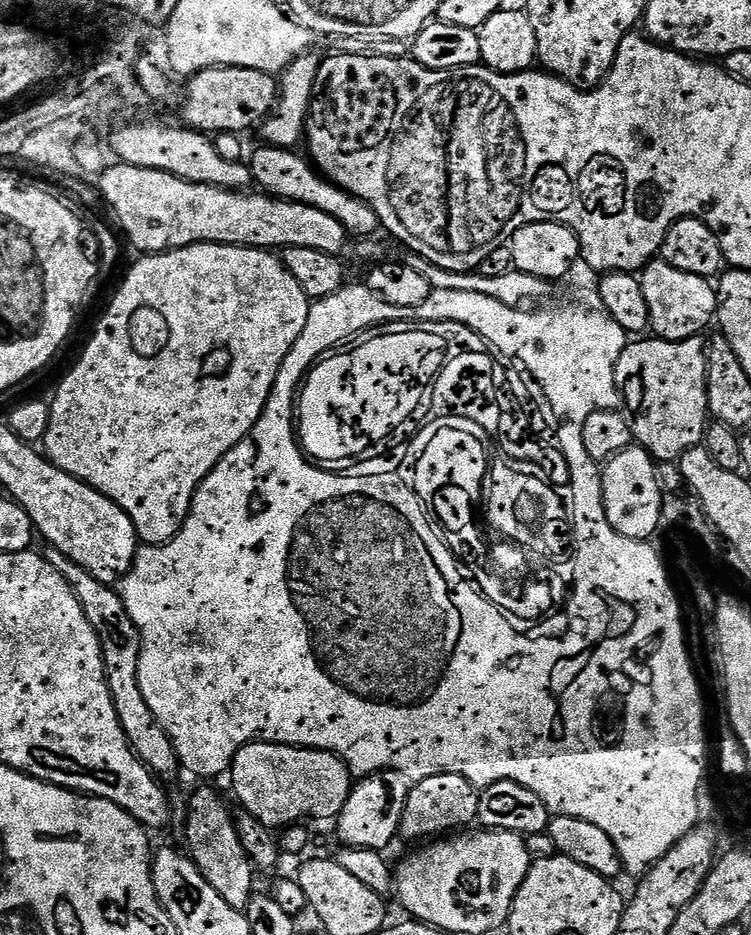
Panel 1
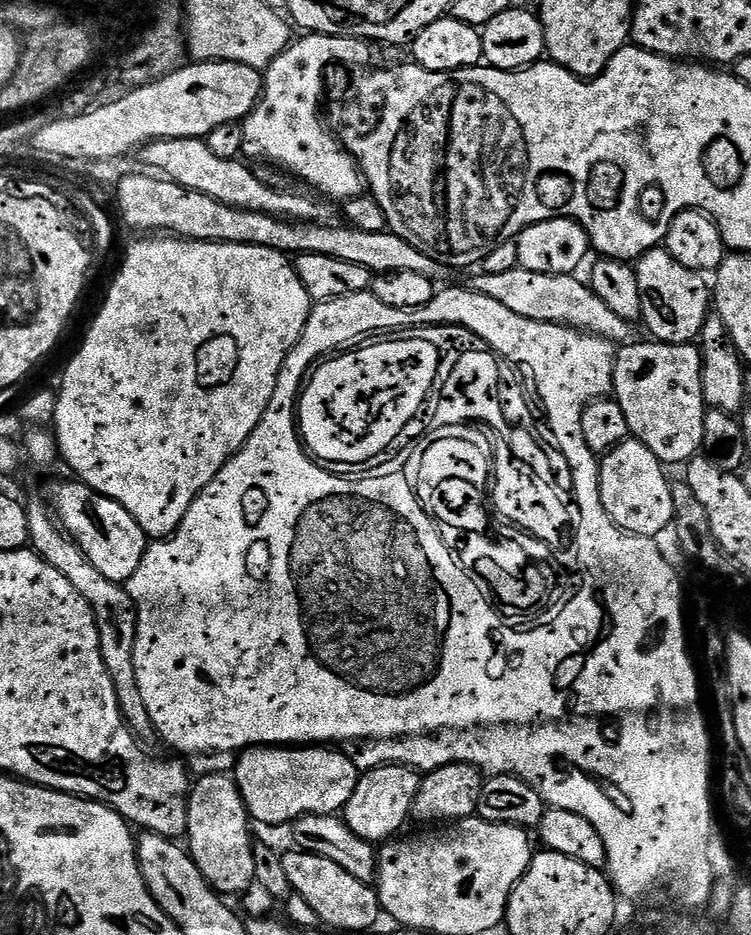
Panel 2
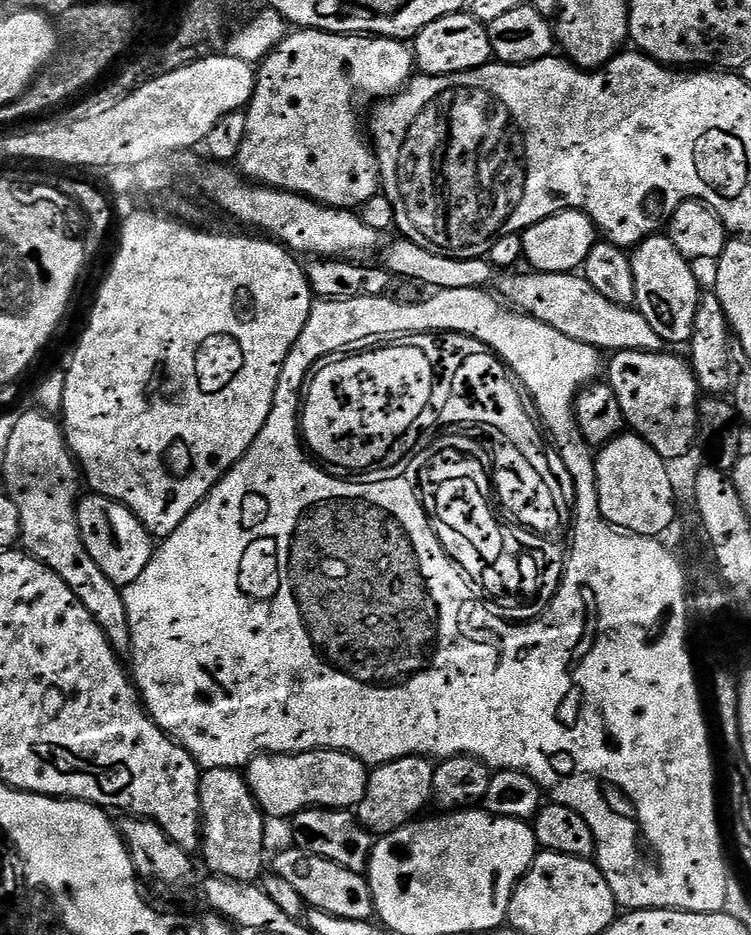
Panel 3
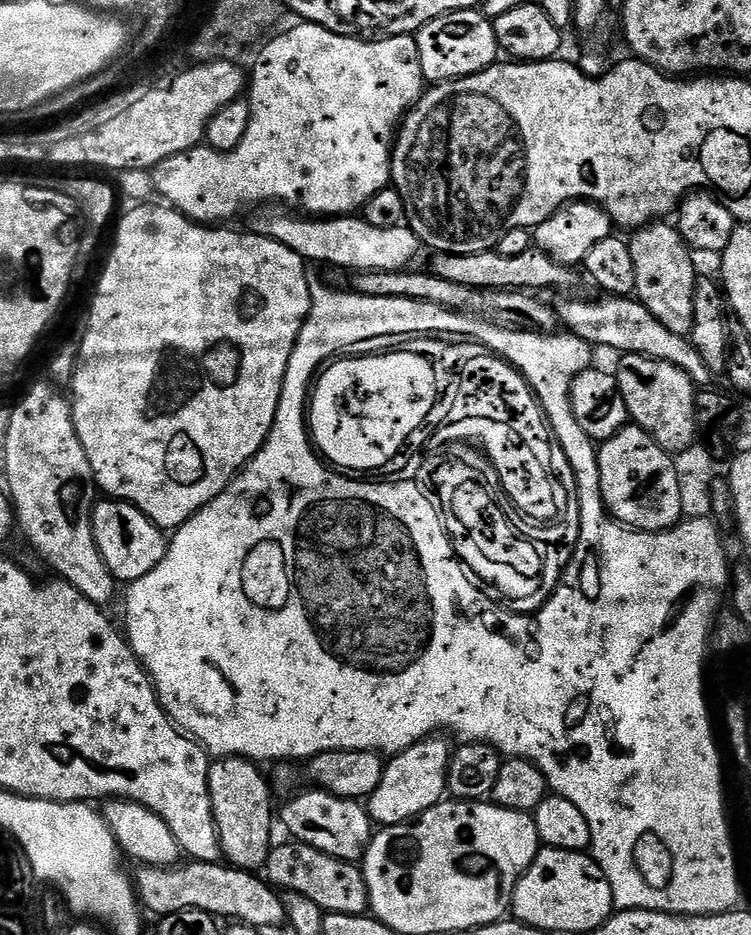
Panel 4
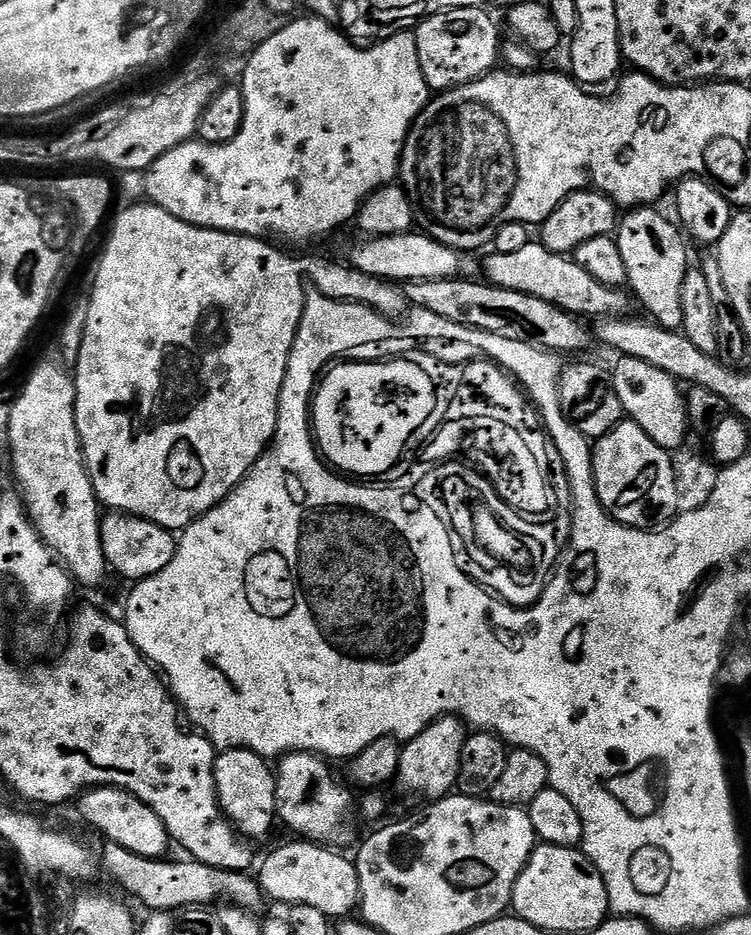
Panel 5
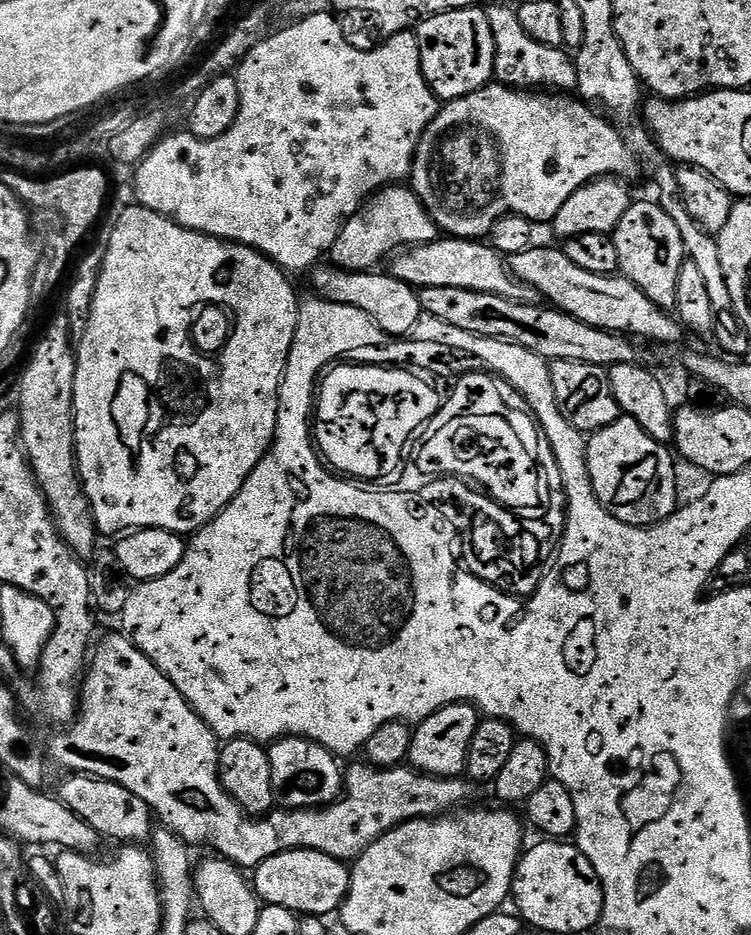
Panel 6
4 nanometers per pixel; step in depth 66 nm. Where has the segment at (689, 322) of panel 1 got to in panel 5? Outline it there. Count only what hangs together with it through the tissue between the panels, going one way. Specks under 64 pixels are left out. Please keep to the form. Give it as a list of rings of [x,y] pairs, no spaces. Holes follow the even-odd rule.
[[[645,206],[629,211],[625,215],[628,217],[619,221],[614,239],[618,250],[622,250],[622,262],[626,262],[627,287],[631,295],[640,299],[641,306],[649,312],[645,313],[655,323],[676,330],[684,322],[682,282],[690,267],[688,248],[684,245],[685,237],[681,229],[656,210],[655,207]]]

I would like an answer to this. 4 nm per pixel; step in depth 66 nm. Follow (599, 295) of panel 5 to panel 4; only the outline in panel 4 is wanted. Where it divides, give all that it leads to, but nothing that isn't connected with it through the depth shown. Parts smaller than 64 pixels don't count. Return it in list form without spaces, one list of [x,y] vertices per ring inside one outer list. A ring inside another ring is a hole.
[[[529,250],[517,256],[504,256],[498,251],[479,252],[478,254],[450,254],[437,252],[431,257],[430,271],[446,282],[456,282],[458,286],[471,288],[494,288],[497,290],[536,290],[532,288],[568,288],[576,276],[571,267],[556,263],[544,252]]]

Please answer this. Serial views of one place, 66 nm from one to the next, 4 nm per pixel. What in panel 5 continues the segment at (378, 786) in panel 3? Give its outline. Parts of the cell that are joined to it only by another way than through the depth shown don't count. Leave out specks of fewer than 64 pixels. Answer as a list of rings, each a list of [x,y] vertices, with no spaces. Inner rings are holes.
[[[442,716],[435,720],[426,726],[426,730],[422,730],[422,734],[401,747],[395,783],[401,784],[412,796],[425,796],[425,801],[428,802],[449,795],[456,788],[465,739],[466,725],[459,716]]]

